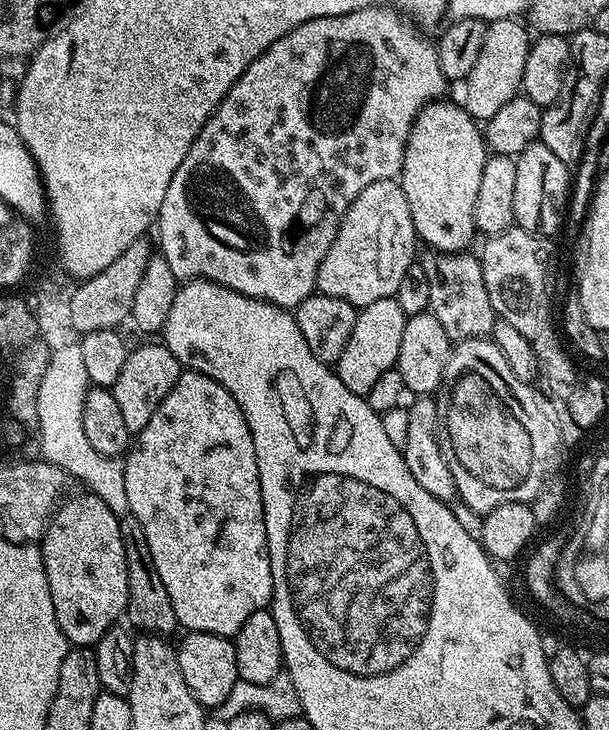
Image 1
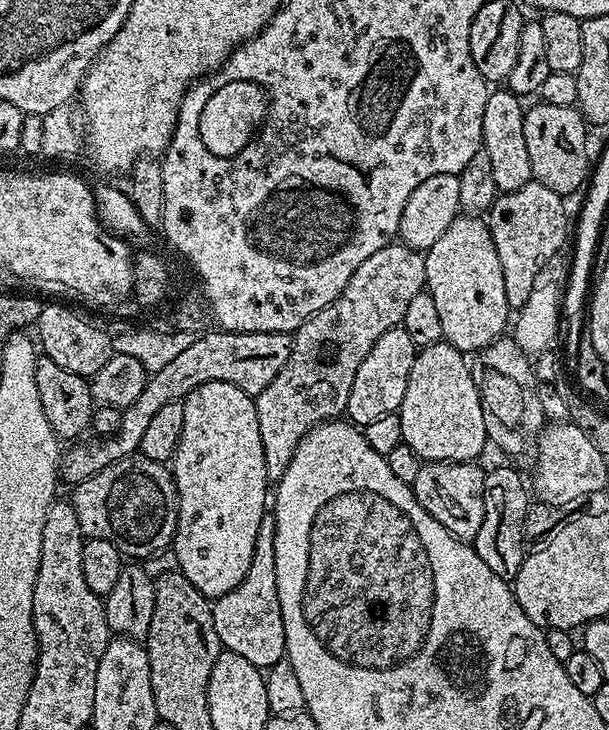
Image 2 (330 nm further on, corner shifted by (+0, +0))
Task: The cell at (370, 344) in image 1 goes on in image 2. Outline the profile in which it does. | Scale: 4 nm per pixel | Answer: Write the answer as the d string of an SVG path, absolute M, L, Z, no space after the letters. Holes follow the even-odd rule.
M402 326L386 330L386 334L370 346L370 354L362 358L362 366L358 366L358 374L354 374L354 386L350 386L346 416L351 423L363 426L382 418L382 414L399 412L402 398L406 398L406 382L410 382L410 369L417 351L416 343Z

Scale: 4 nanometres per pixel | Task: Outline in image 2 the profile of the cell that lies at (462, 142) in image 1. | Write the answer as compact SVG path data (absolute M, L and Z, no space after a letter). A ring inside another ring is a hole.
M465 214L457 216L454 222L450 222L450 226L446 226L446 234L442 234L442 238L438 238L438 242L434 242L434 246L430 246L424 253L424 261L426 262L424 279L426 290L430 298L434 298L442 321L442 334L448 343L454 345L459 352L475 354L490 342L499 340L505 335L510 324L506 282L502 282L502 266L498 262L498 250L494 250L494 238L483 219Z

